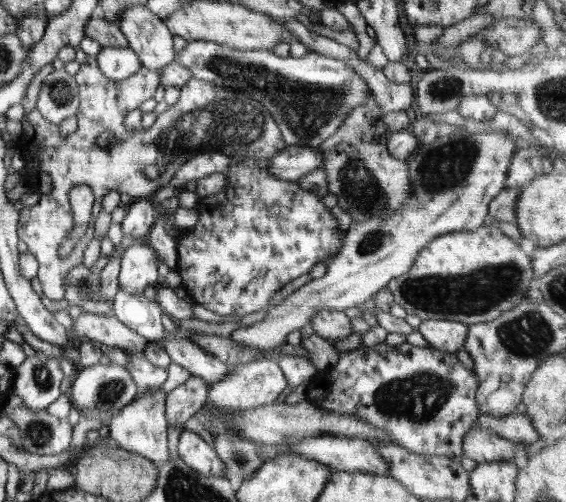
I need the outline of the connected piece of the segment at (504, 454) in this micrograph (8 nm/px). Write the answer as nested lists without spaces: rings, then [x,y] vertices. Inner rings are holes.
[[[472,426],[463,437],[462,455],[477,463],[514,459],[523,464],[527,460],[528,445],[501,438],[496,432]]]

